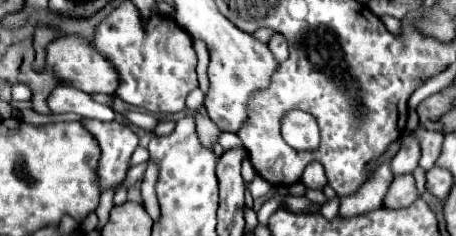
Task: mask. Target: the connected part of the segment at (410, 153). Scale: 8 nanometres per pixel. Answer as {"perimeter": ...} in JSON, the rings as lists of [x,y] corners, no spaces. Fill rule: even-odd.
{"perimeter":[[[405,131],[403,141],[401,141],[401,149],[395,155],[395,159],[391,161],[393,175],[411,173],[419,165],[419,157],[421,157],[421,147],[417,143],[417,137],[411,131]]]}

